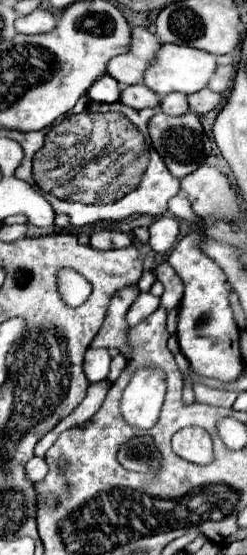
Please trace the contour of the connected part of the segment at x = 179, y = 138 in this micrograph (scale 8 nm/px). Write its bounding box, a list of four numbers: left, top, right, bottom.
[148,111,212,179]

